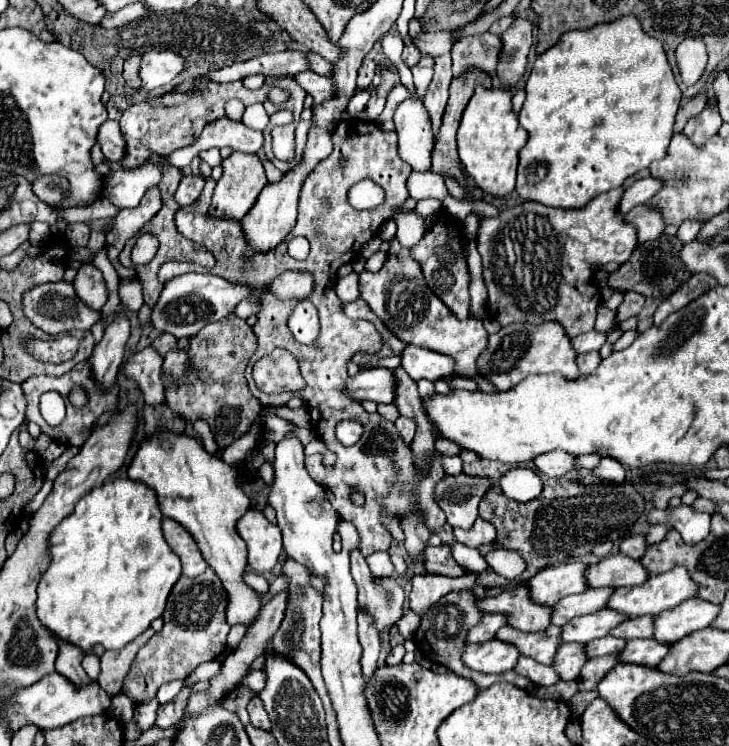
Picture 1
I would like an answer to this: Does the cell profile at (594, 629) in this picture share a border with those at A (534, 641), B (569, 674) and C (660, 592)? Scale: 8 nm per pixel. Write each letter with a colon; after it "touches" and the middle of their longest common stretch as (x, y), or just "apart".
A: touches (560, 635)
B: touches (573, 642)
C: touches (617, 611)

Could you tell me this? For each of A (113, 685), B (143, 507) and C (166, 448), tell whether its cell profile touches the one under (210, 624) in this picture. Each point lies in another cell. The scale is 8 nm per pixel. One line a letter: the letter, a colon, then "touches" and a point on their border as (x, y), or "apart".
A: touches (133, 662)
B: touches (168, 597)
C: touches (226, 594)

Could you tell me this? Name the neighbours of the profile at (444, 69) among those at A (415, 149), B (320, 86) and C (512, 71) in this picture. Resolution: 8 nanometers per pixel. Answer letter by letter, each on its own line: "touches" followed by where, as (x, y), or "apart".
A: touches (427, 115)
B: apart
C: apart

